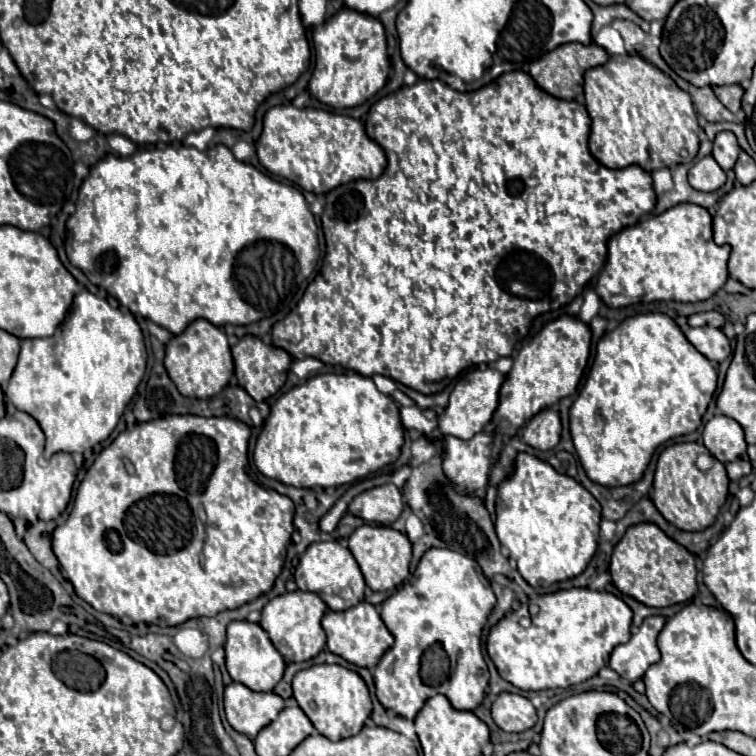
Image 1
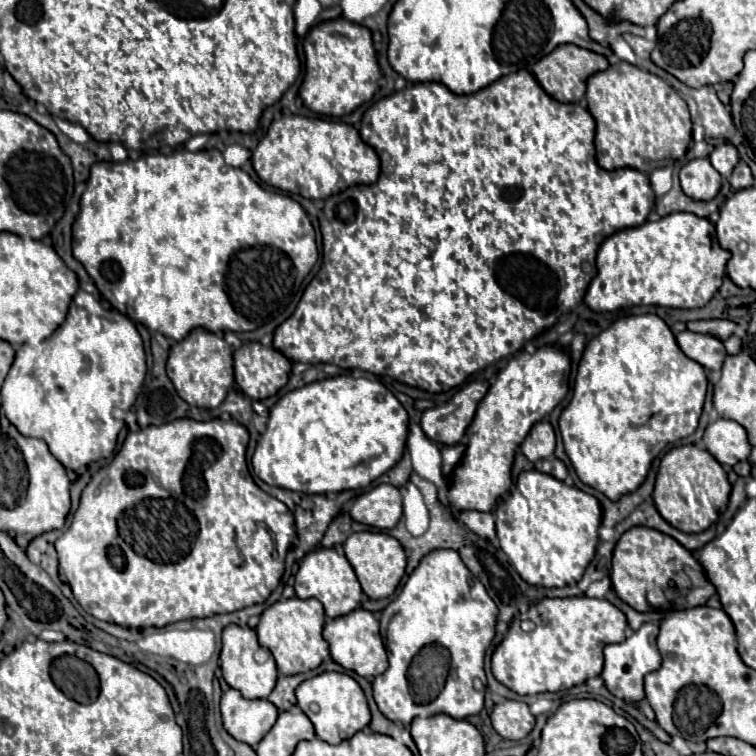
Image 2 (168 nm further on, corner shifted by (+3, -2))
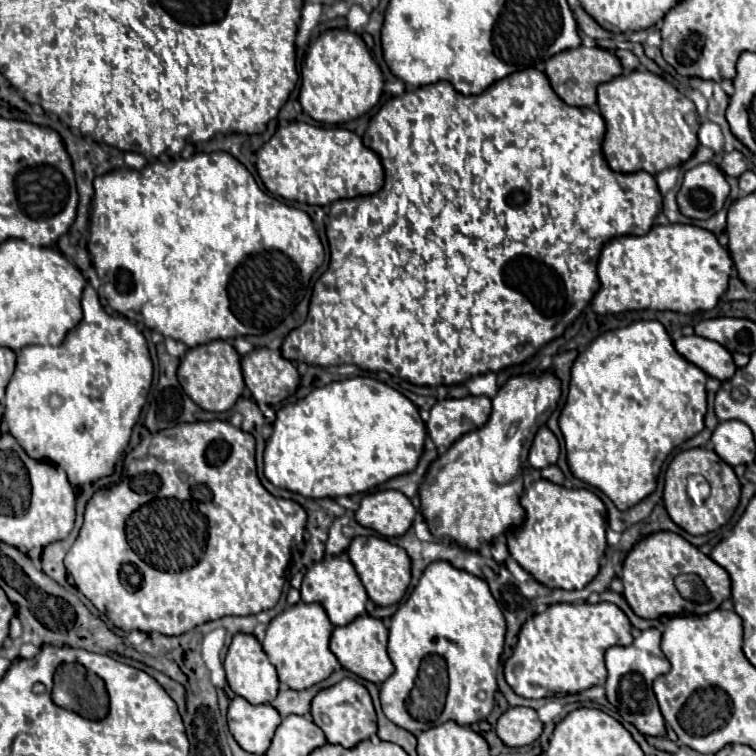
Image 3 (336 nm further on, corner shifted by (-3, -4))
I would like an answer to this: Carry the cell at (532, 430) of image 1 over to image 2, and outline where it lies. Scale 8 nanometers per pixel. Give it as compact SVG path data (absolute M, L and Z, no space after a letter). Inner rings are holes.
M547 420L537 422L529 430L527 438L523 440L521 450L523 450L523 454L531 462L541 462L543 458L549 458L553 454L553 450L555 450L555 432L553 432L553 426Z

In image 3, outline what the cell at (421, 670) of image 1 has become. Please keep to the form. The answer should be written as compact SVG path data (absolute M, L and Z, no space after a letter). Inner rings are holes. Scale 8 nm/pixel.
M437 562L437 564L429 564L429 568L425 568L419 584L415 586L415 590L411 592L411 596L407 598L405 604L399 606L399 610L391 616L391 626L389 626L389 658L395 664L395 672L381 684L381 706L383 712L389 720L393 720L393 724L397 724L399 728L405 728L407 732L419 734L427 728L435 728L437 724L443 724L447 720L457 722L459 726L471 726L483 718L487 718L493 710L493 696L497 692L497 668L499 668L499 658L503 654L503 644L505 644L505 616L499 610L495 598L489 592L489 586L485 584L485 580L469 574L469 572L461 572L457 568L453 568L449 562ZM479 692L485 692L485 698L479 698Z

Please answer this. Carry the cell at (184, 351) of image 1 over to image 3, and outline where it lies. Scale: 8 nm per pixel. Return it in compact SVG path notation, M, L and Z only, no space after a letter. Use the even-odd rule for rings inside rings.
M213 340L209 344L191 348L181 358L177 376L183 390L195 404L199 404L203 410L209 410L209 412L225 412L237 402L237 398L245 388L239 362L241 362L241 356L235 352L235 348L227 340Z

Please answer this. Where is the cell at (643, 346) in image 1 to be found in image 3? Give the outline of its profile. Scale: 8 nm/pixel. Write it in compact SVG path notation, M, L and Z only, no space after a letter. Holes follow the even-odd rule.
M639 320L627 328L611 330L595 338L573 362L567 402L559 416L573 476L601 490L617 508L631 508L653 494L667 456L703 430L707 410L705 382L705 372L677 354L669 334L657 320Z

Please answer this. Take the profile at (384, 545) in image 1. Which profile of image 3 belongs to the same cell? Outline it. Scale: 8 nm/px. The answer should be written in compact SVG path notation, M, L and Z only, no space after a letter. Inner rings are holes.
M367 536L367 538L353 538L347 554L349 554L349 560L355 566L369 598L377 606L393 606L405 596L407 586L411 582L411 560L403 548L383 540L379 536Z

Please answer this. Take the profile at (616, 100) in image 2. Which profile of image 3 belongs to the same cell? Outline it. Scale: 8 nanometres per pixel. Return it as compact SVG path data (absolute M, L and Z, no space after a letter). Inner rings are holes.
M633 70L629 76L617 76L605 84L601 84L597 90L597 98L599 98L601 116L605 118L605 124L607 124L603 154L615 172L645 170L649 174L657 174L665 168L673 168L673 166L687 162L695 154L695 148L699 144L697 130L701 124L695 104L685 94L681 94L675 86L665 82L663 78L659 78L651 72Z

